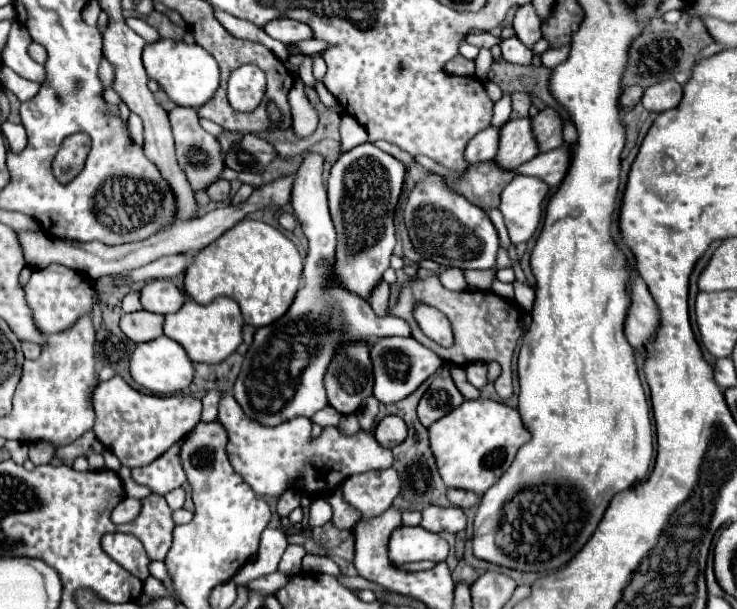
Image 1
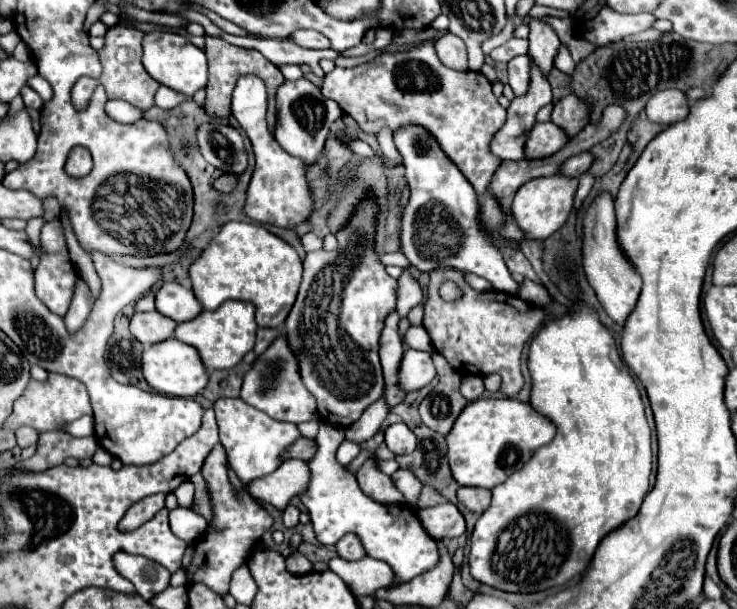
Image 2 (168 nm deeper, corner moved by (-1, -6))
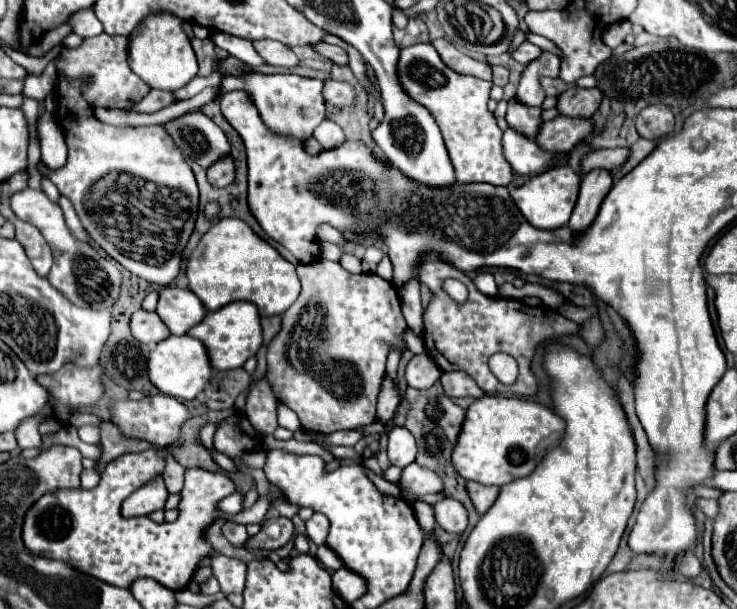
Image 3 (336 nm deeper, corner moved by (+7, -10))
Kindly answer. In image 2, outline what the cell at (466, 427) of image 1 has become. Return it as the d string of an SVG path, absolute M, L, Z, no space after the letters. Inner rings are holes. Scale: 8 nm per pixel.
M487 397L467 403L467 407L457 417L451 433L447 435L447 457L453 471L453 477L459 485L485 487L493 489L503 483L513 469L519 471L529 457L549 443L557 433L553 421L529 403L523 403L513 397Z

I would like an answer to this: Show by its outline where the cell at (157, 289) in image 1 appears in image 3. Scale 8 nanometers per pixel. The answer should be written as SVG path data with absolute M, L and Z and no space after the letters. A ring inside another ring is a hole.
M167 285L159 291L157 315L173 335L185 335L205 317L205 307L193 291Z

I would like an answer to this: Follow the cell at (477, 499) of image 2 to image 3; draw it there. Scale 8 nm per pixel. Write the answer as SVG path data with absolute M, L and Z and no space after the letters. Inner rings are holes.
M469 481L467 483L467 493L469 493L469 497L471 497L477 513L483 515L495 503L495 499L499 495L499 487L485 487L481 483Z

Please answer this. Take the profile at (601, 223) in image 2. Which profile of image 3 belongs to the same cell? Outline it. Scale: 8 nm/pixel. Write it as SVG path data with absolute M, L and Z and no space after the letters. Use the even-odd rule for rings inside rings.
M591 171L583 177L579 199L571 213L569 225L567 225L573 235L581 235L583 231L587 231L591 227L611 185L613 185L613 181L611 181L609 171Z

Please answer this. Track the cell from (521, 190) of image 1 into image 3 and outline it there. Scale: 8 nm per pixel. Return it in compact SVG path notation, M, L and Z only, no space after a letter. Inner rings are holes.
M555 167L545 171L543 175L535 175L531 177L525 185L517 187L511 191L511 199L517 205L517 209L521 211L521 215L537 229L559 229L565 227L571 211L575 207L577 201L577 193L579 193L579 183L581 177L569 167Z

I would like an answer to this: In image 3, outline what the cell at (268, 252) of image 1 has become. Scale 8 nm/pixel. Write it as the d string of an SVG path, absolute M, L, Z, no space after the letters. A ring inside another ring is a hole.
M221 219L201 237L187 261L185 275L189 289L201 299L207 311L217 311L233 299L245 299L257 305L261 317L271 317L281 315L299 295L295 267L239 219Z

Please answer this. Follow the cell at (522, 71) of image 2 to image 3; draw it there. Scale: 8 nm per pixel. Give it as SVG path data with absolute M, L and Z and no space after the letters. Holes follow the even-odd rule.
M511 97L507 103L509 103L507 115L505 115L507 123L509 123L513 129L517 129L517 131L521 131L523 135L527 135L527 137L533 139L533 137L537 135L539 125L541 125L541 109L539 109L539 107L525 105L525 103L521 103L521 101L515 99L515 97Z

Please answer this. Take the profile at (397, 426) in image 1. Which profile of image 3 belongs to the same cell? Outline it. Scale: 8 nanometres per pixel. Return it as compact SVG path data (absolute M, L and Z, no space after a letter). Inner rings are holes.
M395 427L395 429L389 431L387 437L389 437L387 453L389 453L389 461L391 461L391 465L405 467L405 465L413 463L415 453L417 453L413 435L411 435L405 427Z

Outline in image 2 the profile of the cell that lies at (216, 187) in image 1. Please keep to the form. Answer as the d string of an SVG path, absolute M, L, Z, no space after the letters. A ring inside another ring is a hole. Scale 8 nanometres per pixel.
M223 173L221 177L217 177L213 181L213 187L217 191L221 191L221 193L231 193L235 189L235 185L237 185L237 177L235 175L229 175L229 173Z

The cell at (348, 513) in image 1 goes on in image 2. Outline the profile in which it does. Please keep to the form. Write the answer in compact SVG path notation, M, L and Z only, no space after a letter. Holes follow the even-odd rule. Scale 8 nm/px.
M321 423L319 435L317 435L317 443L319 443L317 455L311 461L307 461L311 479L307 489L299 493L299 499L309 509L317 541L323 545L329 545L329 541L339 541L343 535L353 533L359 537L369 557L381 559L393 569L395 573L393 585L407 583L415 575L421 575L423 571L427 571L429 567L437 563L437 543L423 529L417 515L413 515L415 509L411 509L407 503L383 505L373 501L359 489L355 473L351 473L345 465L341 465L335 459L337 447L341 445L343 439L345 439L345 433L341 427ZM387 513L397 513L397 515L387 519Z

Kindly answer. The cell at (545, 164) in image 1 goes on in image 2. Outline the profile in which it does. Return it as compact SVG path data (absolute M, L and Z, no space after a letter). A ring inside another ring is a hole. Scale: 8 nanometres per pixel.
M589 151L579 153L579 155L575 155L575 157L571 157L571 159L567 159L563 163L561 173L567 175L567 177L579 177L579 175L583 175L583 173L589 171L589 167L593 165L593 161L595 161L595 157Z

